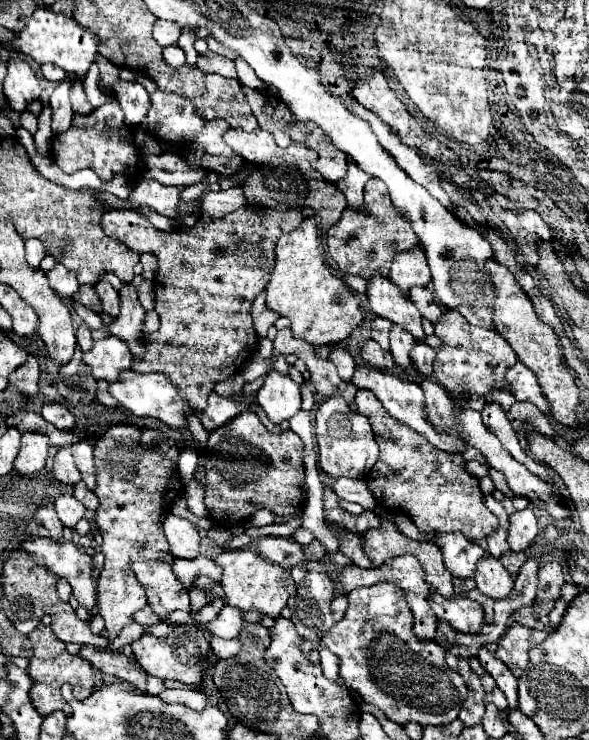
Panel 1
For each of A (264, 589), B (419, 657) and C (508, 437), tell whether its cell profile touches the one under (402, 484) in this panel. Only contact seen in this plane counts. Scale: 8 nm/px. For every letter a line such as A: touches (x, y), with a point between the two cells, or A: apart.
A: apart
B: apart
C: apart

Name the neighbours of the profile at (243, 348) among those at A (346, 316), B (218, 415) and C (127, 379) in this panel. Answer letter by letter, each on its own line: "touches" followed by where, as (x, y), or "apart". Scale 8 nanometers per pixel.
A: touches (275, 252)
B: touches (206, 402)
C: touches (170, 382)

